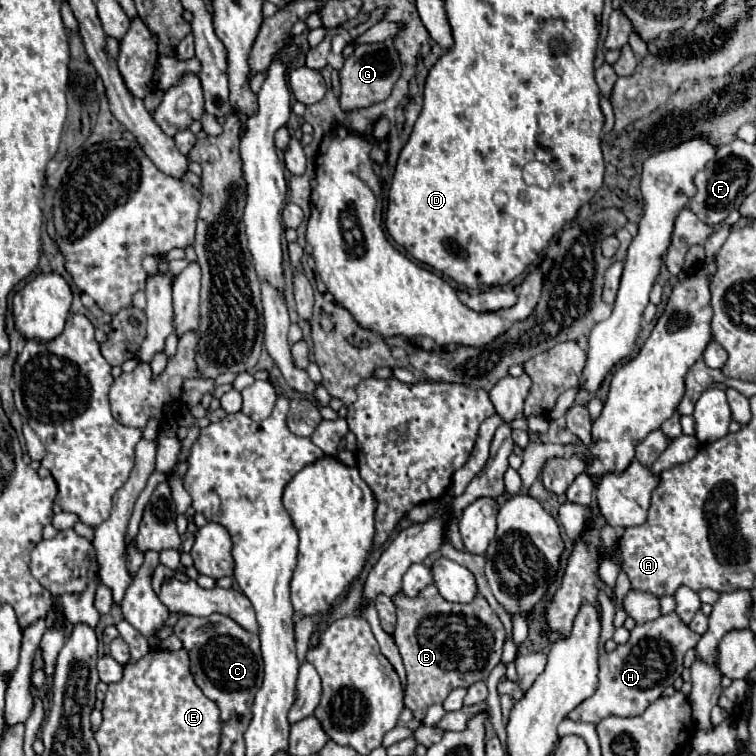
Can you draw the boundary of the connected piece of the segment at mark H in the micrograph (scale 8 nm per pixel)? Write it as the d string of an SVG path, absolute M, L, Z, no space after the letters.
M667 614L653 622L635 626L631 630L631 638L627 644L617 646L613 652L603 652L599 658L599 686L593 696L581 702L571 714L571 720L577 722L593 722L597 724L601 718L613 716L641 716L645 708L655 702L667 686L673 686L675 678L681 676L683 656L687 650L695 648L701 636L689 630L679 616Z

